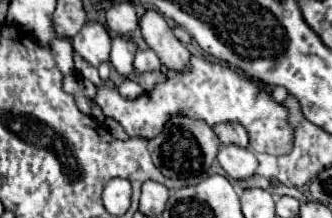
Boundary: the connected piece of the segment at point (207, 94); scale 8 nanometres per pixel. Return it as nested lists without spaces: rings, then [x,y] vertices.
[[[193,56],[189,74],[173,74],[165,82],[157,84],[153,92],[143,92],[135,100],[125,100],[115,86],[107,82],[107,86],[97,88],[95,104],[101,106],[107,118],[117,120],[129,136],[139,136],[145,140],[159,136],[161,128],[165,128],[165,120],[171,120],[173,116],[189,116],[191,120],[205,120],[211,128],[221,122],[243,124],[255,152],[281,156],[293,148],[293,132],[289,124],[285,124],[287,110],[273,102],[271,96],[255,82],[239,76],[226,63],[211,58]]]

